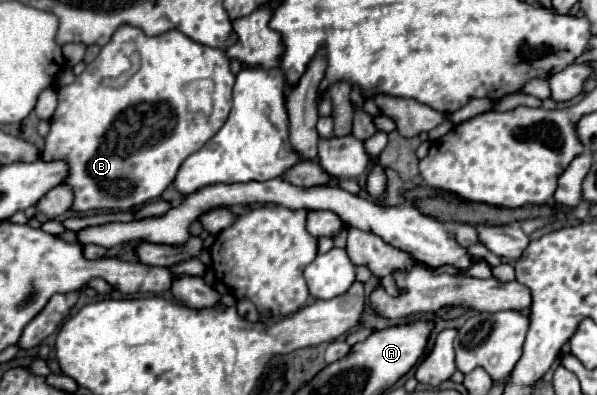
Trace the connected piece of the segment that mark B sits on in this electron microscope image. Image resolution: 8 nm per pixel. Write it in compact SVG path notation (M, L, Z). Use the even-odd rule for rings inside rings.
M123 26L119 36L113 40L123 38L125 52L135 50L141 56L139 70L123 84L123 86L105 86L103 78L99 78L95 62L85 68L83 74L75 78L73 84L57 88L59 106L51 118L51 130L45 138L45 150L41 152L43 160L65 160L71 166L71 174L65 180L75 194L73 210L129 210L133 206L141 206L145 202L161 198L165 188L169 188L185 162L193 152L205 146L209 138L217 134L217 130L227 120L231 110L231 90L235 76L229 70L229 58L219 48L209 48L203 44L193 42L185 34L177 30L169 30L161 36L145 36L139 28ZM197 80L213 82L213 102L217 110L205 112L189 112L185 86Z

